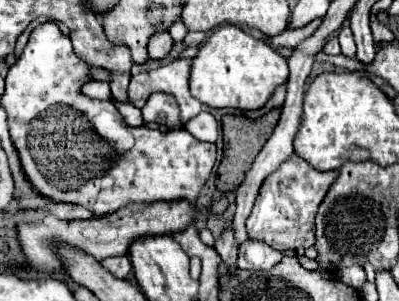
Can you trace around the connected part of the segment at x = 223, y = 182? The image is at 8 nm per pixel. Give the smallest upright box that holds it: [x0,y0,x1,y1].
[216,108,280,192]

